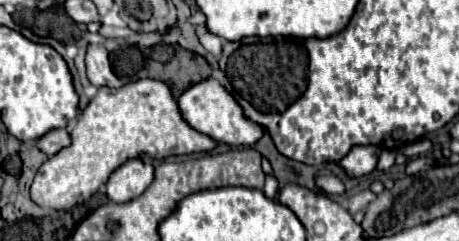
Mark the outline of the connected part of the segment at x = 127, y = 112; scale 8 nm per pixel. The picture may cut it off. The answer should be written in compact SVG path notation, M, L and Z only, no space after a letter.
M137 80L117 90L99 88L71 130L71 144L49 156L37 170L29 188L31 200L41 208L69 210L89 200L99 186L129 158L165 158L207 152L215 142L193 130L181 116L165 82Z

